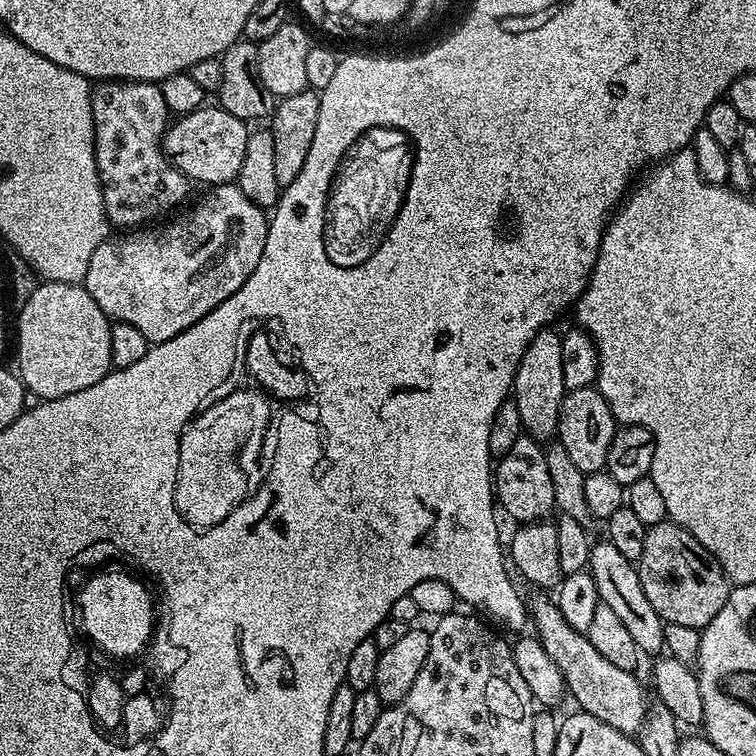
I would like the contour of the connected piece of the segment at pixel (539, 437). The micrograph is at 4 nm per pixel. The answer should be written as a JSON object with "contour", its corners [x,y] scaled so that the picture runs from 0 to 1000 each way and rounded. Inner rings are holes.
{"contour":[[[714,438],[701,452],[701,458],[696,458],[696,468],[690,468],[690,479],[683,491],[675,520],[676,528],[685,537],[693,571],[710,585],[729,583],[737,575],[743,532],[749,522],[743,505],[742,440],[730,438]]]}

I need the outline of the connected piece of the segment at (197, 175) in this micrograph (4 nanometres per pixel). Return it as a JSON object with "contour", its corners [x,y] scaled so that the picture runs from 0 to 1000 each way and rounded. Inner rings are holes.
{"contour":[[[271,140],[257,146],[251,151],[237,155],[224,168],[217,177],[214,187],[217,202],[224,212],[241,231],[249,234],[250,239],[259,238],[269,246],[284,246],[287,243],[306,243],[313,237],[320,225],[320,209],[325,206],[325,183],[331,173],[329,165],[324,160],[310,156],[310,151],[304,151],[298,143],[290,140]]]}

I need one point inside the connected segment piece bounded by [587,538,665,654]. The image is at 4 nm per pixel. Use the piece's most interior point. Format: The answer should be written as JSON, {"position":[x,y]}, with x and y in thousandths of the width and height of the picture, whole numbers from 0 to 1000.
{"position":[819,775]}

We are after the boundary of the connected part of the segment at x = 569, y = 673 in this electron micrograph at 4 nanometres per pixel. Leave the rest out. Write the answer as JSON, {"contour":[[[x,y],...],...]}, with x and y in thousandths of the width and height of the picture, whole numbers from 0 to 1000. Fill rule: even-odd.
{"contour":[[[720,786],[697,795],[696,803],[702,829],[712,843],[717,860],[728,865],[733,881],[743,886],[746,909],[753,922],[762,925],[761,935],[769,942],[791,950],[791,955],[802,955],[802,960],[812,960],[812,966],[841,971],[847,966],[854,935],[852,910],[841,901],[840,888],[829,889],[823,881],[811,881],[803,870],[796,870],[786,854],[780,854],[774,837],[759,833],[746,817],[743,807],[738,807],[734,792]]]}

